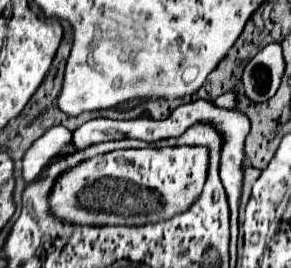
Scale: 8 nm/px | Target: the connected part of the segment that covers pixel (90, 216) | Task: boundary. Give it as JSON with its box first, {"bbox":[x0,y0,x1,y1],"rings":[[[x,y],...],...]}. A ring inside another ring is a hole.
{"bbox":[50,147,208,225],"rings":[[[204,147],[122,149],[98,155],[66,171],[50,195],[50,211],[62,221],[80,225],[146,225],[186,211],[200,195],[208,169]],[[134,189],[148,189],[156,197],[138,197]]]}

